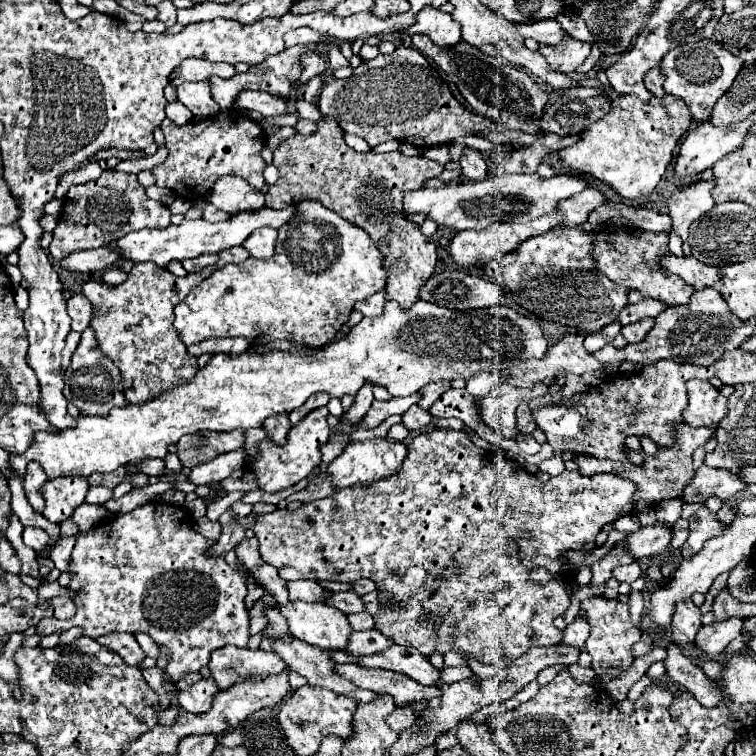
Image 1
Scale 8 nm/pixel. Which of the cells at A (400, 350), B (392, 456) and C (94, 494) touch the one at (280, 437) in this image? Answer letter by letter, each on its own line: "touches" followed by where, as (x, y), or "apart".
A: touches (273, 415)
B: apart
C: apart

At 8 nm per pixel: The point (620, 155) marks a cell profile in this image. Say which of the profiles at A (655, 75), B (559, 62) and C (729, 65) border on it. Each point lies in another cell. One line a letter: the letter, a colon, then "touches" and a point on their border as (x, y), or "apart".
A: touches (659, 96)
B: apart
C: touches (684, 102)

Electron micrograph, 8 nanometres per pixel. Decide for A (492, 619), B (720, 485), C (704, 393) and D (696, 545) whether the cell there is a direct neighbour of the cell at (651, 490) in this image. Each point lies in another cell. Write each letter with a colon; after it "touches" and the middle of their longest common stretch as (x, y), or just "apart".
A: touches (614, 473)
B: touches (688, 483)
C: touches (699, 426)
D: apart

